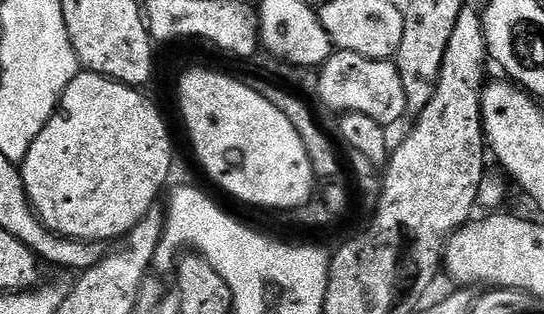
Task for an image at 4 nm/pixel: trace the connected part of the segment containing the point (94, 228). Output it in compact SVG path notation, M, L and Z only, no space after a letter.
M84 70L78 71L76 78L67 86L65 93L61 95L61 102L57 105L56 112L43 126L43 130L31 142L31 148L27 150L25 159L21 161L19 167L23 186L29 200L33 203L33 211L37 217L47 225L52 232L57 232L61 236L67 236L70 240L96 240L98 242L110 242L118 236L124 238L147 213L158 203L157 195L161 192L161 187L165 184L165 179L169 176L169 171L173 168L173 140L169 137L169 128L165 125L165 120L161 117L161 112L149 100L144 100L140 96L136 87L121 84L117 80L108 80L106 76L100 76L94 72Z

